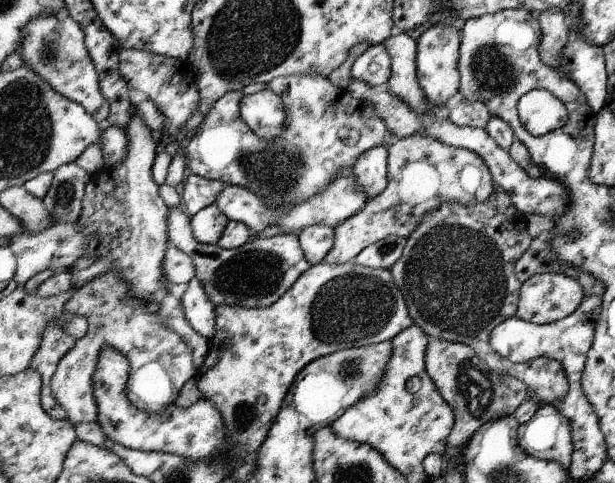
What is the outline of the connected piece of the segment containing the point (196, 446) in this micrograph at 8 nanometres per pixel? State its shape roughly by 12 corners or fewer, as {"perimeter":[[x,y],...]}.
{"perimeter":[[104,347],[98,421],[129,449],[224,453],[222,414],[200,398],[157,413],[129,399],[131,364]]}

